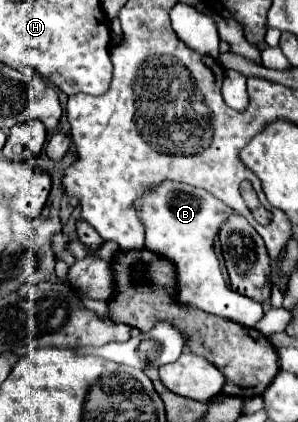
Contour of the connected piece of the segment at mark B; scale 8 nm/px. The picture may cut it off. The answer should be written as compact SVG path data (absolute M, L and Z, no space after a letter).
M161 182L157 188L151 188L137 200L135 208L139 210L141 224L145 228L145 248L171 258L179 270L177 300L191 304L203 312L233 320L241 326L253 328L263 318L263 308L259 302L227 290L217 256L213 252L213 236L217 236L223 220L233 214L225 208L221 200L209 196L203 188L193 188L181 182Z

